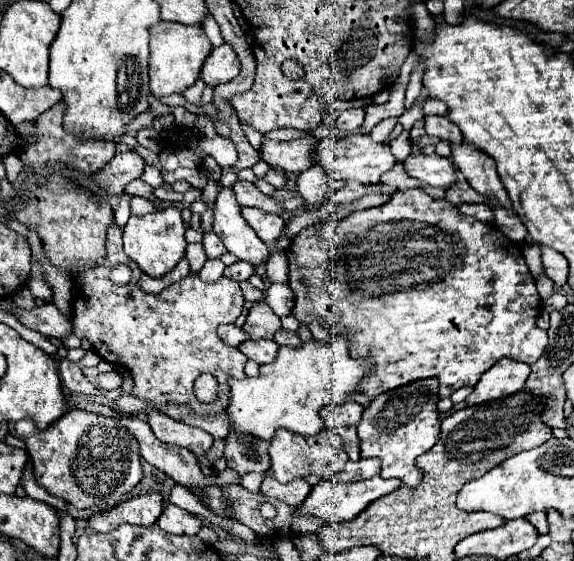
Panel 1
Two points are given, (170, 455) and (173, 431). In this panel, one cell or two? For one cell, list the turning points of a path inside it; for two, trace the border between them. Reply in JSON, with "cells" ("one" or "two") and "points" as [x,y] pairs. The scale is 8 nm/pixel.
{"cells":"two","points":[[148,422],[154,436],[158,440],[166,444],[179,446],[180,448],[187,448],[194,454],[200,470],[205,475],[214,475],[216,473]]}

